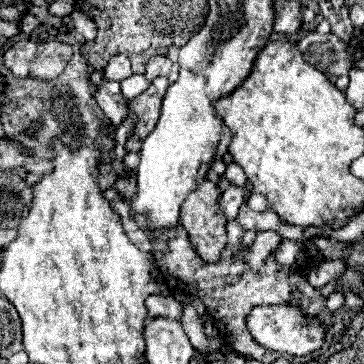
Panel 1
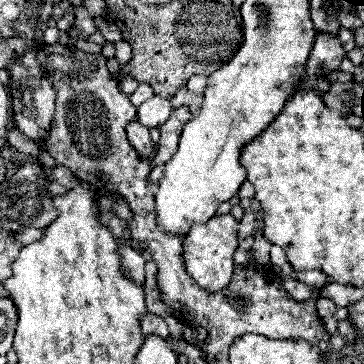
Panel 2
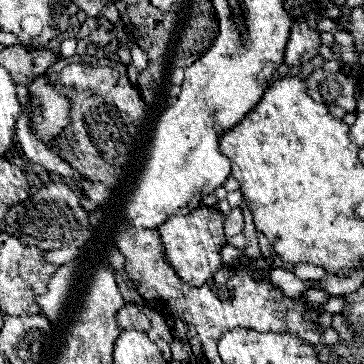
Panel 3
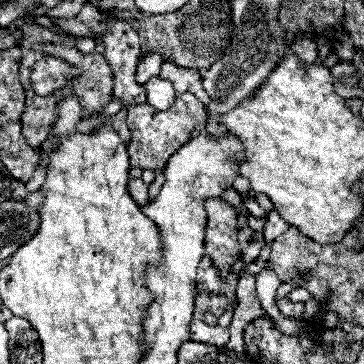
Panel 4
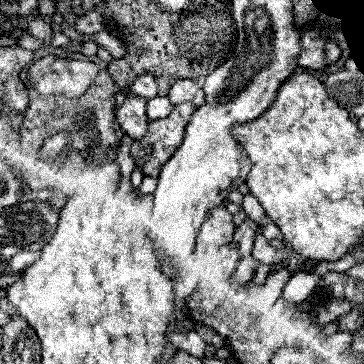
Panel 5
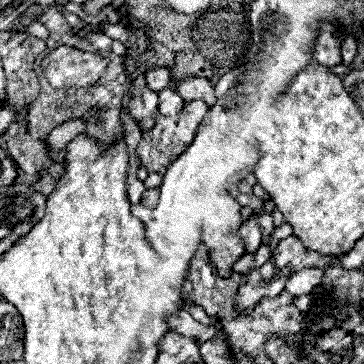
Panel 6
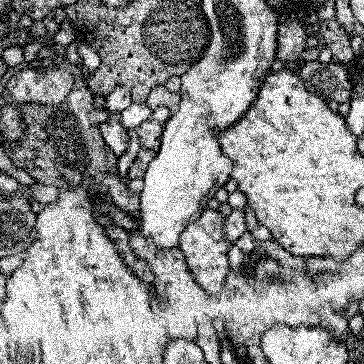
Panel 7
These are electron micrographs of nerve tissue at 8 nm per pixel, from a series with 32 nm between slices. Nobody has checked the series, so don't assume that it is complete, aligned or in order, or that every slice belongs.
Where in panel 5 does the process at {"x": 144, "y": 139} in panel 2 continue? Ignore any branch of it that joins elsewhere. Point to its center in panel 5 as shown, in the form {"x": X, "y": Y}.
{"x": 133, "y": 119}

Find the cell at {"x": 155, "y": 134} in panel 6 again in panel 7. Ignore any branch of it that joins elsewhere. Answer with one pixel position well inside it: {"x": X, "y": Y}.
{"x": 149, "y": 133}

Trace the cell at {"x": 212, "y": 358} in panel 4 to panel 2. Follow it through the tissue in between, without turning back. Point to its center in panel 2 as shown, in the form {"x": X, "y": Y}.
{"x": 155, "y": 361}

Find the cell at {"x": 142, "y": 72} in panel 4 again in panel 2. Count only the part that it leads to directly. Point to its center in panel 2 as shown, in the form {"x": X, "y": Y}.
{"x": 143, "y": 92}

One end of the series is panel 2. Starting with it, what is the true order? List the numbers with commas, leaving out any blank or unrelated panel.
2, 3, 7, 1, 5, 6, 4

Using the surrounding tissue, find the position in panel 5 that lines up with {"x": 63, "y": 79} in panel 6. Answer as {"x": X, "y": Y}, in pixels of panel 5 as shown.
{"x": 50, "y": 88}

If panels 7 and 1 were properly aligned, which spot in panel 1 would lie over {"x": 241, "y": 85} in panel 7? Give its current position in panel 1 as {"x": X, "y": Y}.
{"x": 239, "y": 57}

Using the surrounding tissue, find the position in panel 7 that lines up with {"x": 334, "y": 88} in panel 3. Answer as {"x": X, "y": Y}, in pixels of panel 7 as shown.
{"x": 327, "y": 78}

